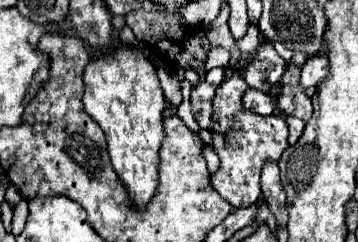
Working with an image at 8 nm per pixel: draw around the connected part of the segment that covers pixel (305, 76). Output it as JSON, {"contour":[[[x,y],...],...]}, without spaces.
{"contour":[[[310,56],[306,64],[302,66],[302,78],[300,84],[304,88],[314,88],[318,82],[322,82],[328,74],[328,56]]]}

